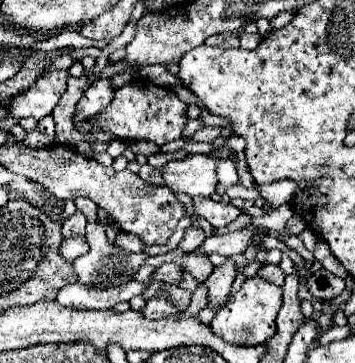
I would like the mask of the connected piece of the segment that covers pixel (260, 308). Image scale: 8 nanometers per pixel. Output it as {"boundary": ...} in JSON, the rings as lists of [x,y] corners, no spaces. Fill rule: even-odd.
{"boundary":[[[255,276],[249,278],[237,294],[231,296],[231,300],[221,306],[211,320],[211,330],[219,334],[223,340],[239,346],[257,346],[263,344],[267,338],[272,338],[276,334],[276,318],[282,304],[283,288],[269,282],[263,278]],[[247,294],[247,296],[243,296]]]}

